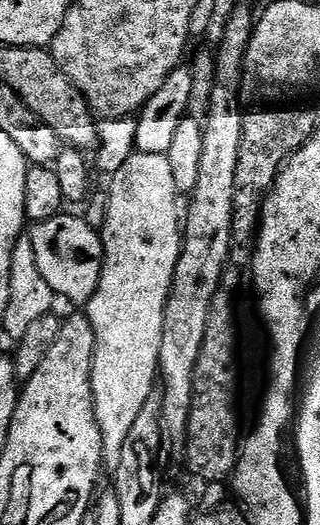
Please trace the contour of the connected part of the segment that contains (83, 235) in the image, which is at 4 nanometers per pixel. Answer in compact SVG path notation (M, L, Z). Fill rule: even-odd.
M62 211L51 219L34 224L28 230L27 236L31 239L31 247L35 247L35 263L39 263L39 272L43 275L43 279L47 279L47 287L51 287L51 291L60 300L62 297L65 301L74 301L77 307L88 306L99 287L99 279L103 271L105 252L100 232L89 225L84 216L76 217L69 211Z

